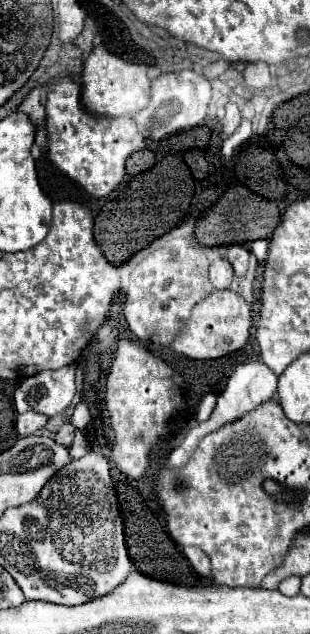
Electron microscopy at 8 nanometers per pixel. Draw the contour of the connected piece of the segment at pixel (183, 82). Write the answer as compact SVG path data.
M189 69L179 73L165 73L151 83L151 103L149 107L135 113L133 121L137 123L137 127L141 127L139 131L147 147L151 147L151 143L157 143L171 133L199 127L207 115L209 99L211 99L211 85L203 75Z

